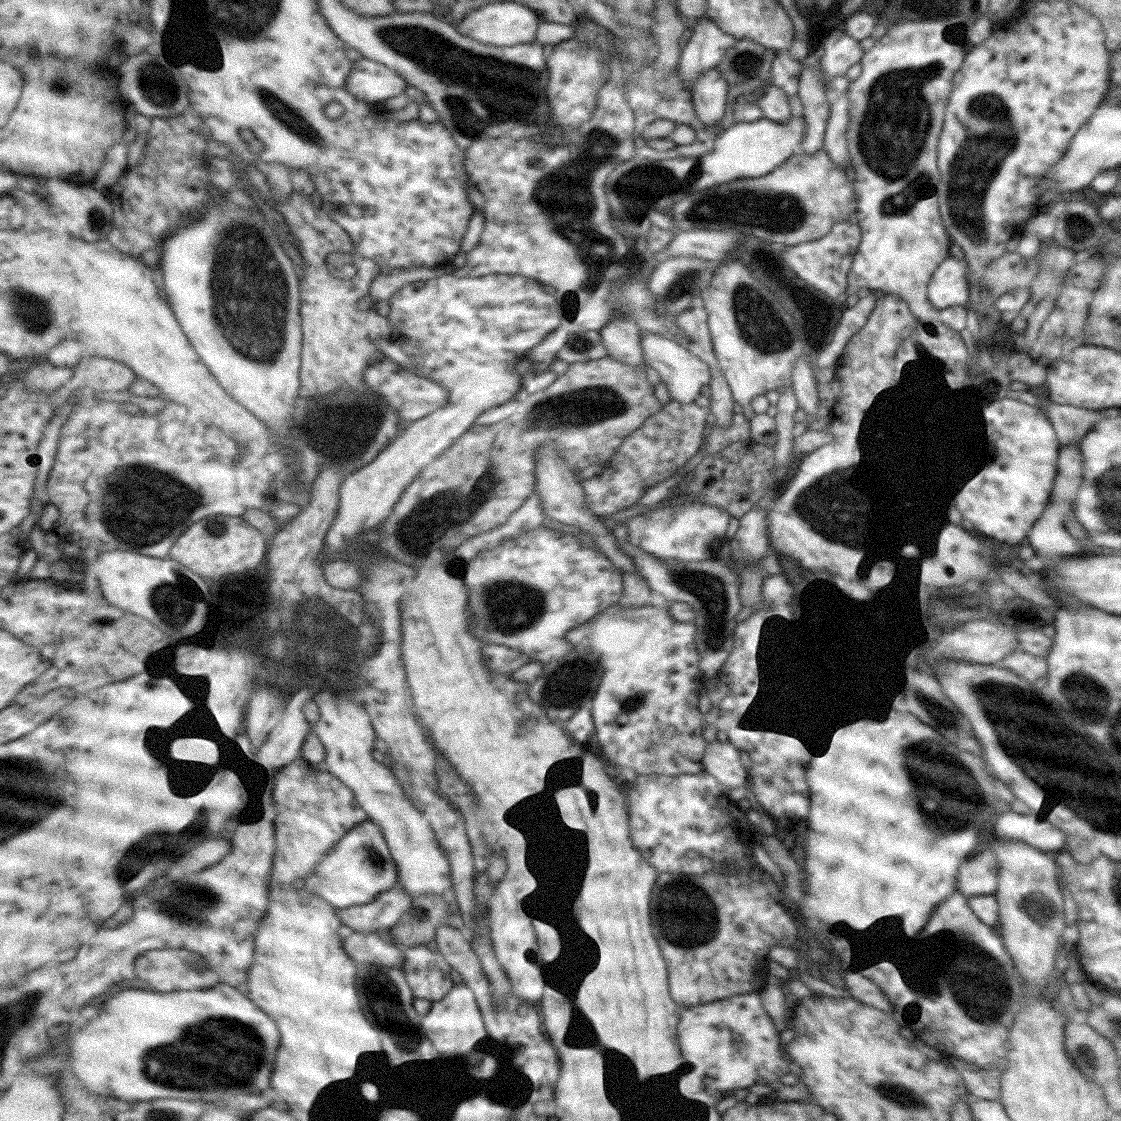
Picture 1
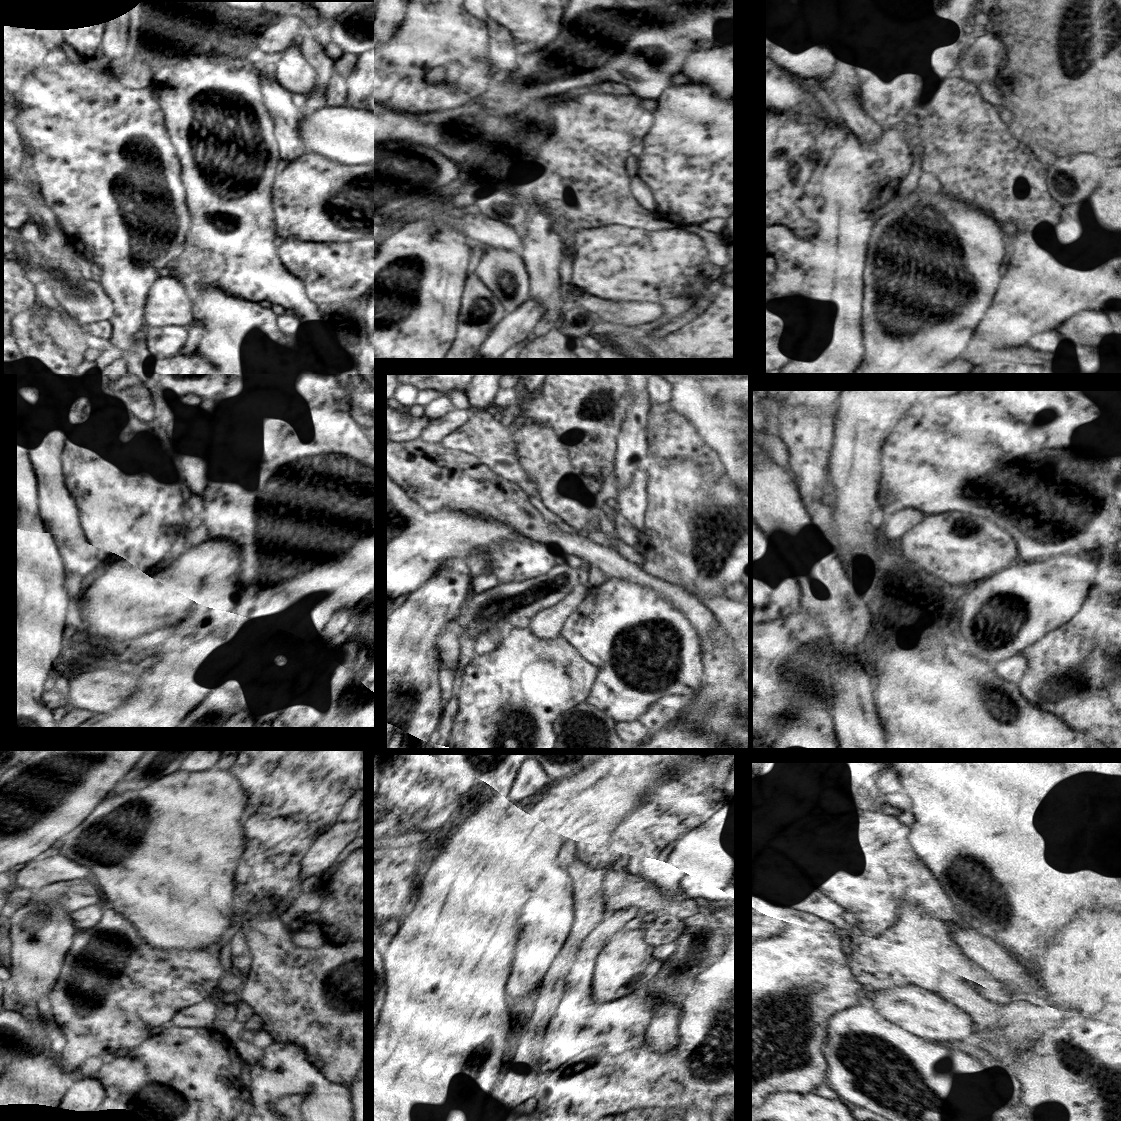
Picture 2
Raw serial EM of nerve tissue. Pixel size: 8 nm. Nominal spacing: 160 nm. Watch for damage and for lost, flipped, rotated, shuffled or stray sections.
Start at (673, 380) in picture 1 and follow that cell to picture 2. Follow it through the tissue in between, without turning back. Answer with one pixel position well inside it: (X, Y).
(514, 327)

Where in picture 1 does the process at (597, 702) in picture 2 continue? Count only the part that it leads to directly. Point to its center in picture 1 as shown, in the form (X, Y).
(535, 591)

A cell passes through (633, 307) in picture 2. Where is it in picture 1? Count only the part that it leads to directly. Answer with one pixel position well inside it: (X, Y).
(549, 216)

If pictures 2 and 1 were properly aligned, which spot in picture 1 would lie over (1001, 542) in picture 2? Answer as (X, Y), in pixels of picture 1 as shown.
(185, 543)

